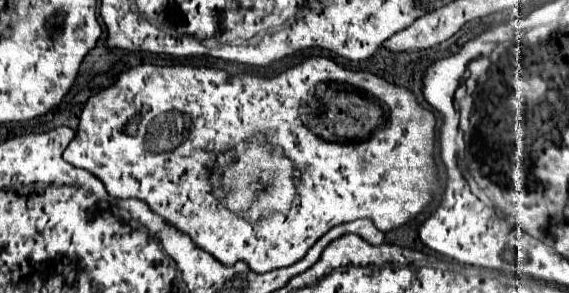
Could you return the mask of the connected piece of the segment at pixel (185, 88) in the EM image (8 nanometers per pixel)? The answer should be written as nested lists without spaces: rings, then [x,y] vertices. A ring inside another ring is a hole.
[[[308,57],[308,59],[304,59],[304,61],[302,61],[302,63],[298,63],[298,65],[292,65],[292,67],[290,67],[290,69],[288,69],[288,71],[284,71],[284,73],[280,73],[280,75],[274,75],[274,77],[260,77],[260,75],[248,75],[248,73],[240,73],[240,75],[228,75],[228,73],[226,73],[226,71],[222,71],[222,69],[210,69],[210,67],[182,67],[182,65],[180,65],[180,67],[178,67],[178,65],[170,65],[170,67],[160,67],[160,65],[148,65],[148,63],[146,63],[146,65],[136,65],[136,67],[132,67],[132,69],[128,69],[128,71],[122,71],[122,73],[120,73],[120,75],[118,75],[118,77],[116,77],[116,83],[112,83],[112,85],[110,85],[110,87],[104,87],[104,91],[98,91],[98,93],[96,93],[96,95],[92,95],[92,99],[88,99],[88,101],[86,101],[86,105],[84,105],[84,109],[82,109],[82,115],[80,115],[80,123],[78,123],[78,129],[76,129],[76,137],[74,137],[74,139],[72,139],[72,141],[70,141],[70,145],[68,145],[68,147],[66,147],[66,151],[64,151],[64,161],[68,161],[68,163],[70,163],[70,165],[74,165],[74,167],[80,167],[80,169],[86,169],[86,171],[90,171],[90,173],[92,173],[92,175],[96,175],[96,177],[98,177],[98,179],[100,179],[100,181],[102,181],[102,183],[104,183],[104,187],[106,187],[106,191],[108,191],[108,195],[112,195],[112,197],[118,197],[118,199],[130,199],[130,197],[136,197],[136,199],[140,199],[140,201],[144,201],[144,203],[146,203],[146,205],[148,205],[148,207],[150,207],[150,209],[152,209],[152,211],[154,211],[154,213],[156,213],[156,215],[160,215],[160,217],[162,217],[162,219],[164,219],[164,221],[166,221],[166,223],[170,223],[170,225],[172,225],[172,227],[176,227],[176,229],[178,229],[178,231],[182,231],[182,233],[186,233],[186,235],[190,235],[190,239],[192,239],[192,241],[194,241],[194,243],[196,243],[196,245],[198,245],[198,247],[200,247],[200,249],[204,249],[204,251],[208,251],[208,253],[210,253],[210,255],[212,255],[212,257],[214,257],[214,259],[218,259],[218,261],[220,261],[220,263],[222,263],[222,265],[228,265],[228,267],[232,267],[232,265],[234,265],[234,263],[238,263],[238,261],[244,261],[244,263],[246,263],[246,265],[248,265],[248,267],[250,267],[250,269],[252,269],[252,271],[256,271],[256,273],[268,273],[268,271],[272,271],[272,269],[280,269],[280,267],[288,267],[288,265],[294,265],[294,263],[296,263],[296,261],[300,261],[300,259],[302,259],[302,257],[304,257],[304,255],[306,255],[306,253],[308,253],[308,249],[310,249],[310,247],[312,247],[312,245],[314,245],[314,243],[316,243],[316,241],[318,241],[318,239],[320,239],[320,237],[322,237],[322,235],[324,235],[324,233],[328,233],[328,231],[330,231],[330,229],[332,229],[332,227],[336,227],[336,225],[340,225],[340,223],[348,223],[348,221],[356,221],[356,219],[366,219],[366,217],[368,217],[368,219],[372,219],[372,221],[374,221],[374,225],[376,225],[376,227],[378,227],[378,229],[380,229],[380,231],[384,231],[384,233],[386,233],[386,231],[392,231],[392,229],[396,229],[396,227],[400,227],[400,225],[406,225],[406,223],[408,223],[408,221],[412,221],[412,219],[414,219],[414,217],[418,217],[418,215],[420,215],[420,213],[422,213],[422,211],[424,211],[424,209],[426,209],[426,207],[428,207],[428,205],[430,205],[430,203],[432,203],[432,201],[434,201],[434,197],[436,197],[436,193],[438,193],[438,191],[440,191],[440,179],[438,179],[438,167],[436,167],[436,161],[434,161],[434,141],[436,141],[436,139],[434,139],[434,135],[436,135],[436,116],[435,116],[435,113],[434,113],[434,111],[433,111],[433,110],[432,110],[432,109],[430,109],[430,108],[426,108],[426,107],[422,107],[422,105],[420,105],[420,103],[418,103],[418,101],[416,101],[416,97],[414,97],[414,93],[412,93],[412,91],[410,91],[410,89],[408,89],[408,87],[402,87],[402,85],[392,85],[392,83],[386,83],[386,81],[384,81],[384,79],[380,79],[380,77],[376,77],[376,75],[372,75],[372,73],[366,73],[366,71],[352,71],[352,69],[344,69],[344,67],[340,67],[340,65],[338,65],[338,63],[334,63],[334,61],[332,61],[332,59],[328,59],[328,57]],[[352,89],[362,89],[362,97],[356,97],[356,93],[354,93],[354,91],[352,91]],[[140,111],[142,111],[142,119],[140,119],[140,123],[138,123],[138,127],[136,127],[136,131],[134,131],[134,133],[124,133],[124,131],[122,131],[122,129],[124,129],[124,125],[126,125],[126,123],[128,123],[128,121],[130,121],[130,119],[132,119],[132,117],[134,117],[134,115],[136,115],[136,113],[140,113]],[[172,121],[180,121],[180,123],[184,123],[184,121],[188,121],[188,123],[190,123],[190,127],[184,127],[184,125],[180,125],[180,127],[164,127],[164,123],[172,123]],[[164,129],[166,129],[166,131],[168,131],[168,139],[160,139],[160,133],[162,133],[162,131],[164,131]],[[258,131],[266,131],[266,133],[268,133],[268,141],[270,141],[270,143],[278,143],[278,145],[282,145],[282,147],[284,147],[284,152],[283,152],[283,149],[282,149],[282,147],[280,147],[280,146],[277,146],[277,145],[270,145],[270,144],[269,144],[269,143],[268,143],[268,142],[267,142],[267,140],[266,140],[266,136],[265,136],[265,135],[264,135],[264,134],[261,134],[261,133],[260,133],[260,134],[257,134],[257,135],[256,135],[256,138],[257,138],[257,143],[252,143],[252,142],[251,142],[251,141],[250,141],[250,140],[245,140],[245,141],[243,141],[243,142],[241,142],[241,143],[239,143],[239,144],[238,144],[238,145],[237,145],[237,146],[236,146],[236,147],[235,147],[235,148],[233,148],[233,149],[232,149],[232,150],[231,150],[231,151],[230,151],[230,152],[229,152],[229,153],[226,153],[226,154],[223,154],[223,155],[219,155],[219,156],[218,156],[218,158],[217,158],[217,159],[216,159],[216,164],[215,164],[215,168],[214,168],[214,169],[213,169],[213,171],[212,171],[212,172],[211,172],[211,174],[210,174],[210,177],[209,177],[209,182],[210,182],[210,184],[211,184],[211,185],[212,185],[212,186],[213,186],[213,189],[214,189],[214,195],[215,195],[215,196],[216,196],[216,197],[217,197],[217,198],[218,198],[218,199],[219,199],[219,200],[220,200],[220,201],[221,201],[221,203],[222,203],[222,205],[223,205],[223,206],[224,206],[224,207],[226,207],[226,208],[228,208],[228,209],[229,209],[229,210],[230,210],[230,211],[232,211],[232,212],[233,212],[233,213],[230,213],[230,211],[228,211],[228,209],[224,209],[224,207],[222,207],[222,205],[220,205],[220,203],[218,203],[218,201],[216,201],[216,197],[214,197],[214,195],[212,195],[212,193],[210,193],[210,191],[212,191],[212,187],[210,187],[210,185],[208,185],[208,169],[210,169],[210,167],[212,167],[212,161],[210,161],[210,159],[214,159],[214,155],[218,155],[218,153],[222,153],[222,151],[228,151],[228,149],[230,149],[230,147],[232,147],[232,145],[234,145],[234,143],[238,143],[238,141],[242,141],[242,139],[246,139],[246,137],[250,137],[250,135],[254,135],[254,133],[258,133]],[[212,141],[214,141],[214,147],[216,147],[216,151],[206,151],[206,145],[208,145],[208,143],[212,143]],[[284,153],[286,153],[286,155],[288,155],[288,157],[290,157],[290,159],[292,159],[292,161],[294,161],[294,165],[296,165],[296,167],[298,167],[298,169],[302,169],[302,179],[300,179],[300,181],[298,181],[298,197],[296,197],[296,199],[294,199],[294,198],[295,198],[295,196],[296,196],[296,185],[295,185],[295,182],[296,182],[296,180],[297,180],[297,179],[298,179],[298,178],[300,178],[300,176],[301,176],[301,172],[300,172],[300,171],[299,171],[299,170],[297,170],[297,169],[295,169],[295,168],[294,168],[294,167],[293,167],[293,164],[292,164],[292,162],[291,162],[291,160],[290,160],[290,159],[289,159],[289,158],[287,158],[287,157],[286,157],[286,156],[285,156],[285,155],[284,155]],[[234,213],[235,213],[235,214],[237,214],[237,215],[238,215],[238,216],[240,216],[240,217],[243,217],[243,218],[245,218],[245,219],[246,219],[246,220],[247,220],[247,221],[248,221],[248,222],[250,222],[250,223],[256,223],[256,222],[257,222],[257,221],[258,221],[258,220],[259,220],[259,219],[260,219],[260,218],[261,218],[261,216],[262,216],[262,215],[267,215],[267,214],[272,214],[272,213],[276,213],[276,215],[268,215],[268,217],[262,217],[262,219],[260,219],[260,223],[258,223],[258,225],[250,225],[250,223],[246,223],[246,221],[244,221],[244,219],[240,219],[240,217],[236,217],[236,215],[234,215]]]

